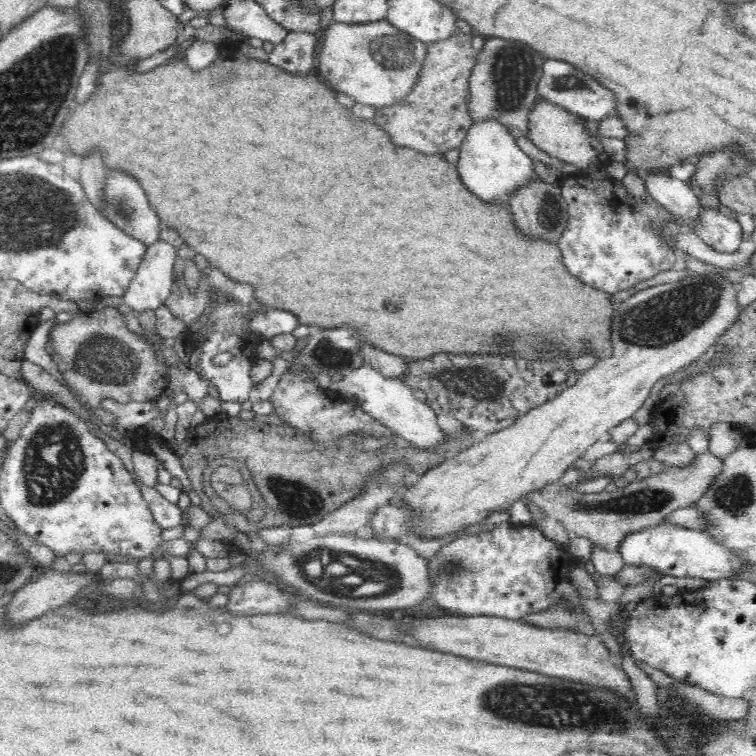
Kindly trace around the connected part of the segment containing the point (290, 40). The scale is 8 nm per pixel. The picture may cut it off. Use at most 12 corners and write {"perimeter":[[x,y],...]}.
{"perimeter":[[289,32],[268,63],[291,74],[313,72],[318,38]]}

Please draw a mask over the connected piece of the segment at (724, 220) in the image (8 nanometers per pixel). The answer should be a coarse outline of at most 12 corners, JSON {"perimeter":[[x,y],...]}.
{"perimeter":[[702,208],[698,235],[720,254],[745,249],[737,220]]}

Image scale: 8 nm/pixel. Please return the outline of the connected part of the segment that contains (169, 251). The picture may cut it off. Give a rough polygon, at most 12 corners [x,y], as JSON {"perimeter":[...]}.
{"perimeter":[[147,248],[124,303],[156,310],[173,294],[176,254]]}

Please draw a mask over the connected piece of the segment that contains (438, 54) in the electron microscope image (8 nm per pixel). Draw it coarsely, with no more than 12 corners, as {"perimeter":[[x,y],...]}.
{"perimeter":[[473,35],[433,43],[415,90],[378,108],[392,144],[459,149]]}

